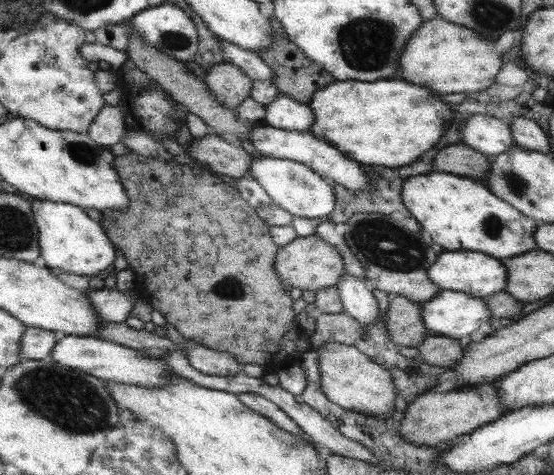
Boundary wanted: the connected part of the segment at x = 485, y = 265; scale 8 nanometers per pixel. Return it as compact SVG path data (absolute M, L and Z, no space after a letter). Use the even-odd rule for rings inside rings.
M438 251L434 263L426 271L426 276L430 277L439 290L467 293L477 298L498 293L506 285L506 267L501 259L475 251Z

